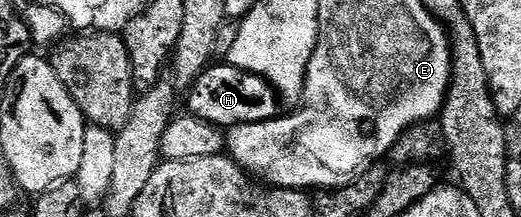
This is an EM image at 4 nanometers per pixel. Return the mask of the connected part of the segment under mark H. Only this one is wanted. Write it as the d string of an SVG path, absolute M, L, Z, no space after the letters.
M230 66L217 68L201 76L190 89L192 92L187 108L194 119L220 130L238 130L250 128L253 124L270 124L280 115L280 97L266 80L249 76Z

